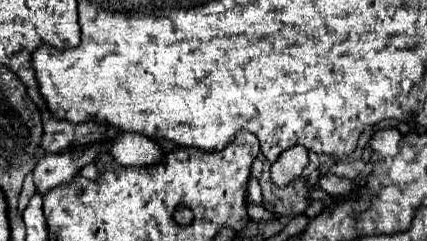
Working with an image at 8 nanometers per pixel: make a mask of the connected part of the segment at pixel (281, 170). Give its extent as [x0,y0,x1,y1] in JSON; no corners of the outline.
[271,147,309,187]

